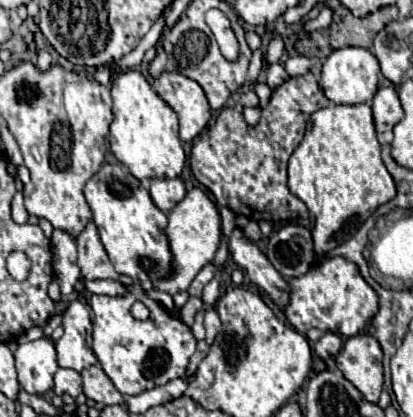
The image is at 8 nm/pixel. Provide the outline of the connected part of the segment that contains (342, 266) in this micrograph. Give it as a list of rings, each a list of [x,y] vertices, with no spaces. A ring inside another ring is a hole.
[[[329,257],[321,263],[315,263],[305,275],[291,277],[287,281],[291,285],[291,301],[285,309],[285,315],[299,333],[307,333],[311,327],[317,327],[343,337],[353,337],[361,333],[377,313],[377,293],[359,275],[357,265],[343,257]]]

